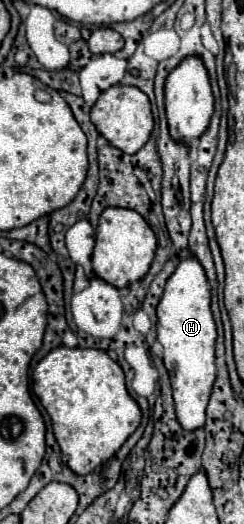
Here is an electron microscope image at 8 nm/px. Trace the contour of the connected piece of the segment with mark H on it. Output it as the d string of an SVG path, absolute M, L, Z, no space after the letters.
M188 257L182 261L164 287L164 295L158 303L158 341L164 347L162 361L170 373L170 383L174 391L176 417L182 429L200 429L206 421L206 405L216 379L214 363L214 343L216 325L210 311L210 285L202 265Z

